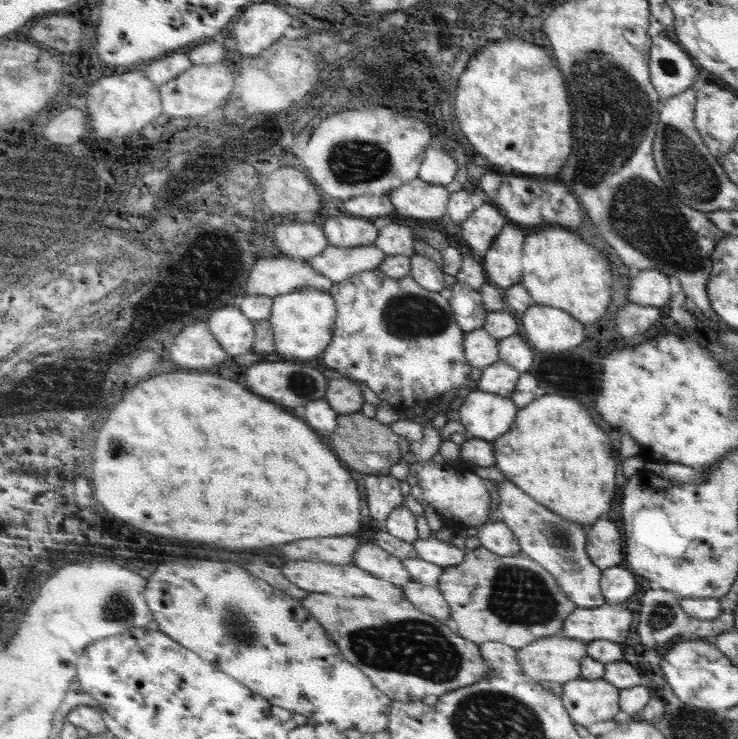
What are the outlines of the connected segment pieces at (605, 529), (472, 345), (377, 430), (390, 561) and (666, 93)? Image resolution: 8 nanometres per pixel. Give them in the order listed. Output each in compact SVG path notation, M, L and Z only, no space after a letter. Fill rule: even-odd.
M597 520L593 526L585 528L587 558L603 572L621 566L621 536L615 524L609 520Z
M481 328L467 332L467 336L463 336L463 348L469 366L473 366L475 370L483 370L499 360L497 340L489 338L487 332Z
M361 412L349 414L349 416L339 414L339 428L337 428L337 432L333 432L333 436L329 436L329 440L331 440L331 446L337 454L337 458L341 458L345 462L345 466L351 466L353 470L357 470L365 476L367 474L389 476L391 466L403 458L399 452L401 436L395 434L387 424L381 424L375 418L367 418Z
M375 542L361 544L355 552L355 566L361 566L363 570L375 574L377 578L383 578L397 588L407 586L413 578L405 566L405 562L393 554L389 554L385 548L377 546Z
M663 32L649 40L649 80L659 94L659 102L667 102L691 84L701 84L693 58L677 42L669 40Z

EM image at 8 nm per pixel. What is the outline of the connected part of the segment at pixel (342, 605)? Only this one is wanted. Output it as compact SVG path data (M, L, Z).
M317 592L305 596L301 602L303 608L307 608L339 644L345 658L359 666L395 702L423 702L425 696L441 698L443 694L489 678L493 672L489 662L483 658L479 644L465 640L453 630L449 622L441 622L429 616L407 598L401 598L401 602L381 602L373 598L339 598L333 594Z

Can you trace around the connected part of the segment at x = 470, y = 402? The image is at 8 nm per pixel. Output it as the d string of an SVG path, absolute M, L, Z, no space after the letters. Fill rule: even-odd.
M469 390L463 394L463 402L457 412L465 434L469 434L471 438L493 442L509 430L511 422L515 420L517 406L509 398Z

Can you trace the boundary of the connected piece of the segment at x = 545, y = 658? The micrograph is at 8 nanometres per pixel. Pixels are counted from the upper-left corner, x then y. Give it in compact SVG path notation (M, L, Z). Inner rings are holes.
M555 634L553 638L539 638L527 646L521 646L515 652L515 660L517 660L521 674L525 678L531 678L537 684L541 684L541 682L565 684L565 682L577 680L581 676L581 664L579 662L585 656L587 656L587 644L585 642L563 638L559 634Z

